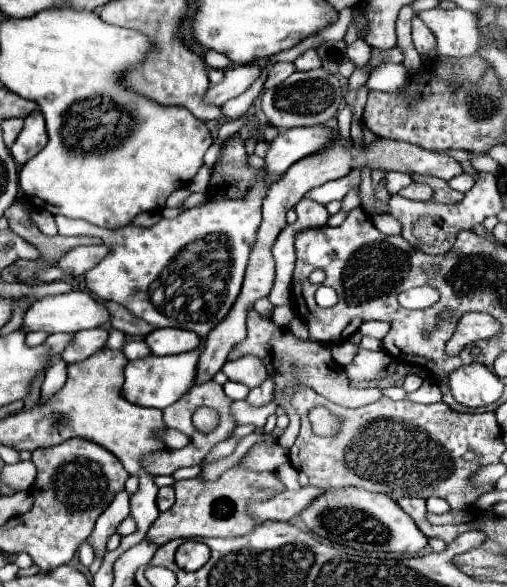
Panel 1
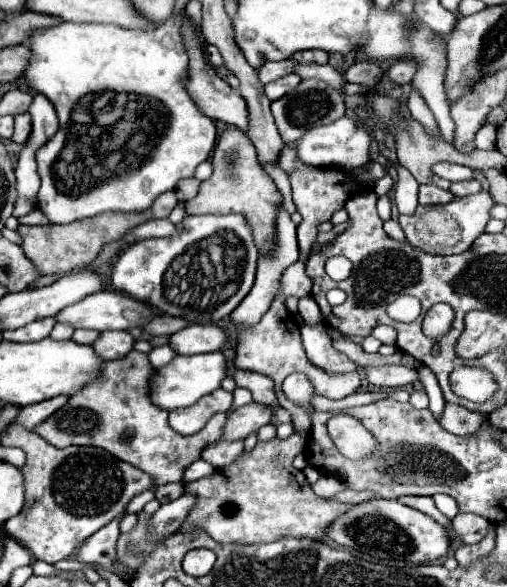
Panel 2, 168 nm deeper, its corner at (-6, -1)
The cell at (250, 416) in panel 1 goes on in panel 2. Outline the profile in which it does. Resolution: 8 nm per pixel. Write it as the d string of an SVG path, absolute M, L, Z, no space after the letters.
M131 351L123 359L107 361L99 381L77 391L69 403L41 423L35 433L55 447L91 445L105 449L121 461L127 461L153 475L155 485L183 481L185 469L201 457L203 447L221 439L227 413L217 413L211 417L211 421L195 435L185 437L175 433L167 421L167 411L159 409L149 397L149 379L153 371L155 369L151 367L149 357L139 351Z

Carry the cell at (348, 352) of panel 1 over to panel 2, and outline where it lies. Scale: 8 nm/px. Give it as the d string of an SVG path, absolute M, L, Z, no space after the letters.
M301 325L307 359L327 373L353 373L357 365L329 343L325 325Z

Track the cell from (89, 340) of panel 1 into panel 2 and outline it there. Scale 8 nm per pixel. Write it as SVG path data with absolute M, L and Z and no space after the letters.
M105 331L95 343L95 351L105 359L121 359L125 357L135 345L135 339L127 331Z

